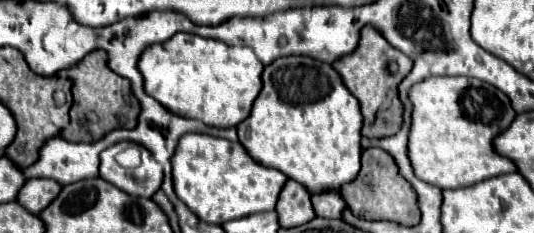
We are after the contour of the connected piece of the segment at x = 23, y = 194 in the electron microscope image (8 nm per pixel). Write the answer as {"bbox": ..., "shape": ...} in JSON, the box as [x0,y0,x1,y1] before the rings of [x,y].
{"bbox":[17,179,61,215],"shape":[[[29,179],[21,187],[17,195],[17,203],[37,215],[39,211],[43,211],[43,207],[47,207],[47,203],[51,203],[51,199],[55,199],[59,191],[61,185],[51,179]]]}

